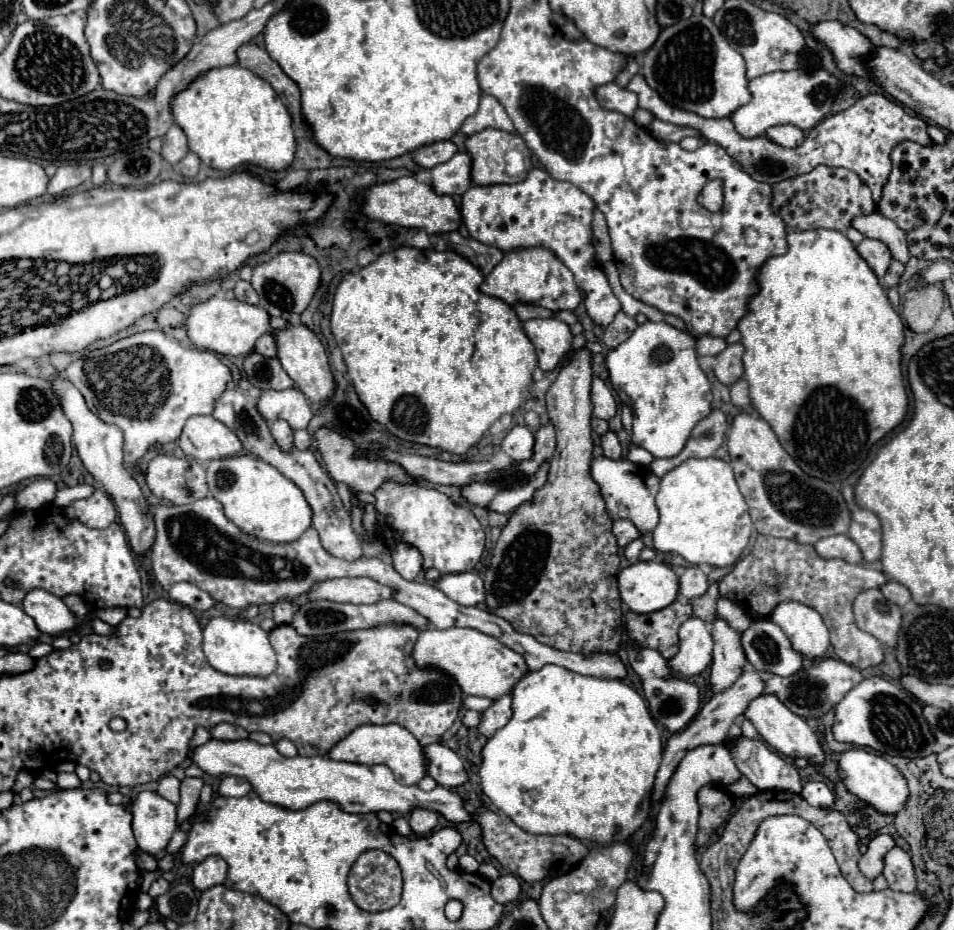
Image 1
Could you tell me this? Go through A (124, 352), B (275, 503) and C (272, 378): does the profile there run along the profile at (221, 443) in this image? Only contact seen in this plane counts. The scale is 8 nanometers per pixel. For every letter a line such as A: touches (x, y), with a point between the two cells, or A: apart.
A: touches (187, 420)
B: touches (225, 457)
C: apart

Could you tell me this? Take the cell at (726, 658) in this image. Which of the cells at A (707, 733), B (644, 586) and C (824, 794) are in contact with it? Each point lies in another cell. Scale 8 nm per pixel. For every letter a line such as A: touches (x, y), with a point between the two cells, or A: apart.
A: touches (731, 684)
B: apart
C: apart

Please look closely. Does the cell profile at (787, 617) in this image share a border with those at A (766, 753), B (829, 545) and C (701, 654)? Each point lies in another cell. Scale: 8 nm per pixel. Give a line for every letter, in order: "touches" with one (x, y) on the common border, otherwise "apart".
A: apart
B: apart
C: apart

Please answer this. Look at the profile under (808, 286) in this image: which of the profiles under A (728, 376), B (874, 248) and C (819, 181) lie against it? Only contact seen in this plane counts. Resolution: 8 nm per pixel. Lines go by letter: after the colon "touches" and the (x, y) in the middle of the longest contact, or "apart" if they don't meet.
A: touches (742, 357)
B: touches (867, 264)
C: touches (816, 229)

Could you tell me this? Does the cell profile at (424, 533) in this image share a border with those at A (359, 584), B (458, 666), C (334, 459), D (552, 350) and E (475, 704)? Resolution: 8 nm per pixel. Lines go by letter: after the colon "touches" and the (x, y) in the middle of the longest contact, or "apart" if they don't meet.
A: apart
B: apart
C: touches (393, 481)
D: apart
E: apart

